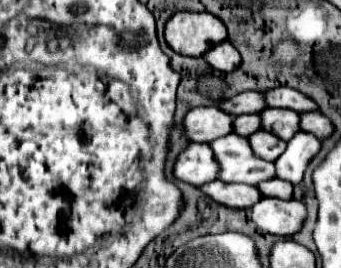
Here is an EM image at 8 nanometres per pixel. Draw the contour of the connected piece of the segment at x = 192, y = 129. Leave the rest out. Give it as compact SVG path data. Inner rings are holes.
M195 107L185 117L185 131L195 143L209 143L233 133L233 117L219 107Z

